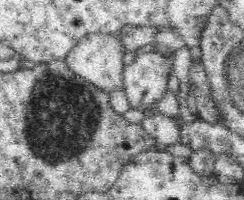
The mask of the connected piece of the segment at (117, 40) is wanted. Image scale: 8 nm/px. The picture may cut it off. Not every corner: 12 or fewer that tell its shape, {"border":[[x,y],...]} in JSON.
{"border":[[119,34],[84,35],[66,54],[102,91],[124,89]]}

